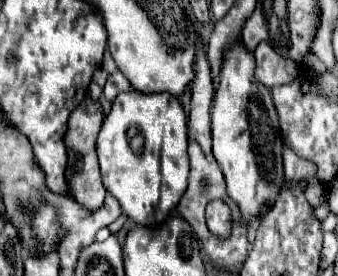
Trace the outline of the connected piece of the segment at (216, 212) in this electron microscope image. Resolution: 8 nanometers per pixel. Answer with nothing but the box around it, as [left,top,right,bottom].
[207,202,231,236]

